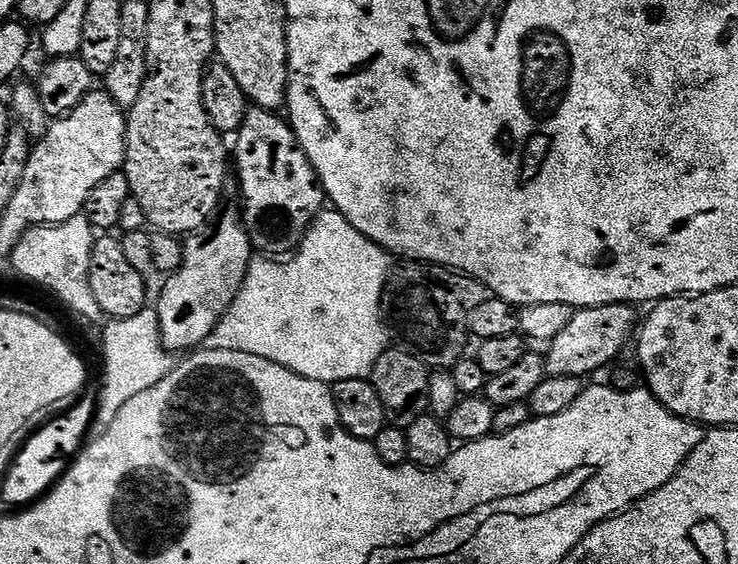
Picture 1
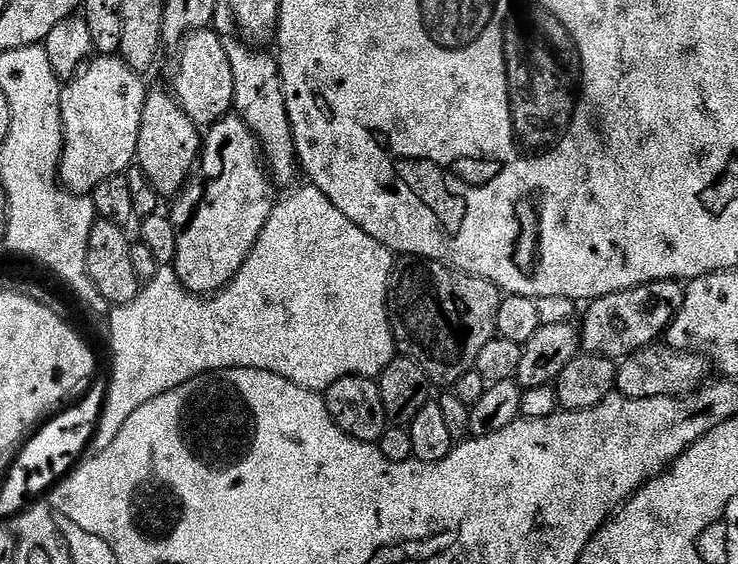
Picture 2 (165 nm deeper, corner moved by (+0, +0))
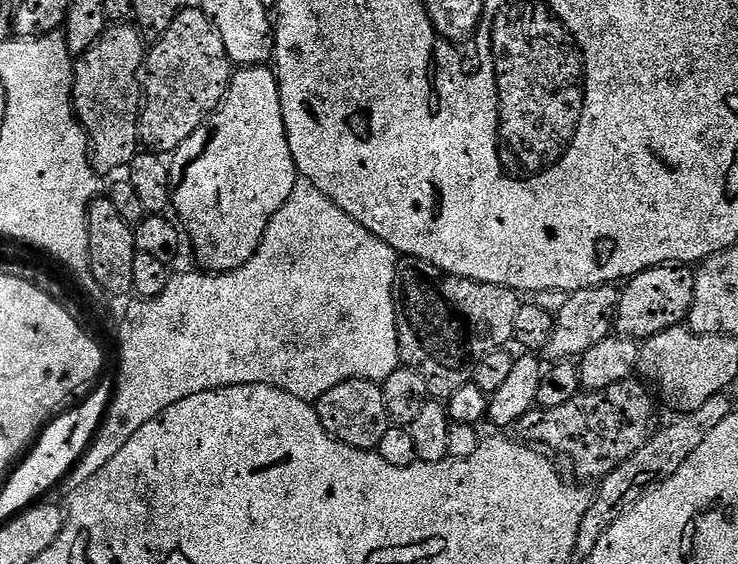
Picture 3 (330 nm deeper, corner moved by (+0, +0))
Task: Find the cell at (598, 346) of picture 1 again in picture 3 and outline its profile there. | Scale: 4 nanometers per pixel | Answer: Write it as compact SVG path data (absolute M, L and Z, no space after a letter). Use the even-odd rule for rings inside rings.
M665 266L651 268L633 276L623 285L616 311L615 331L621 336L630 336L637 342L650 339L662 330L681 327L687 321L688 311L694 302L693 269L688 266Z

